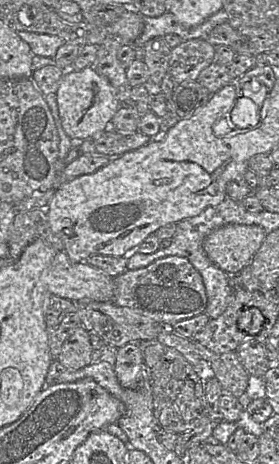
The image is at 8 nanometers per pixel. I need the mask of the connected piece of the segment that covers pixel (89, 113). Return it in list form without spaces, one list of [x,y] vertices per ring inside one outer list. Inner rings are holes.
[[[94,66],[82,70],[70,67],[61,78],[55,95],[63,130],[72,141],[82,142],[104,130],[115,131],[111,126],[111,120],[121,103],[109,80],[99,74]]]

